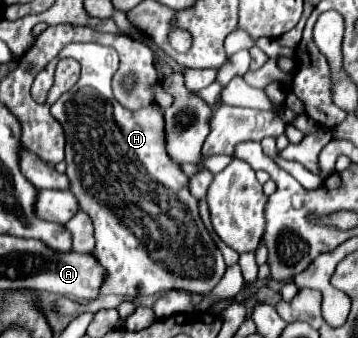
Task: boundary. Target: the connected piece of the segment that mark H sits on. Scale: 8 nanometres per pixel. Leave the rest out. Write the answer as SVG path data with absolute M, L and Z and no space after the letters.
M73 43L60 52L59 58L75 58L81 64L81 78L71 90L59 96L51 106L51 114L63 124L67 138L65 174L69 178L69 190L93 220L95 256L109 272L101 294L161 296L169 290L209 294L223 278L227 266L199 218L197 200L187 188L189 178L167 156L161 108L149 106L139 112L129 112L113 98L111 78L117 70L117 52L113 48L95 43Z

